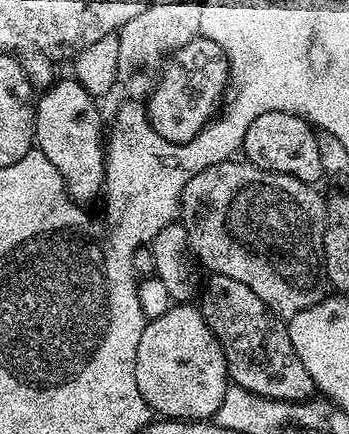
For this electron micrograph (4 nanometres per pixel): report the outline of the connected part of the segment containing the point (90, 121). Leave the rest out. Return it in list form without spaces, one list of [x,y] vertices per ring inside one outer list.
[[[75,79],[55,80],[48,89],[41,90],[34,111],[34,140],[37,152],[43,153],[60,171],[66,194],[83,207],[103,196],[106,184],[104,129],[99,102]]]

